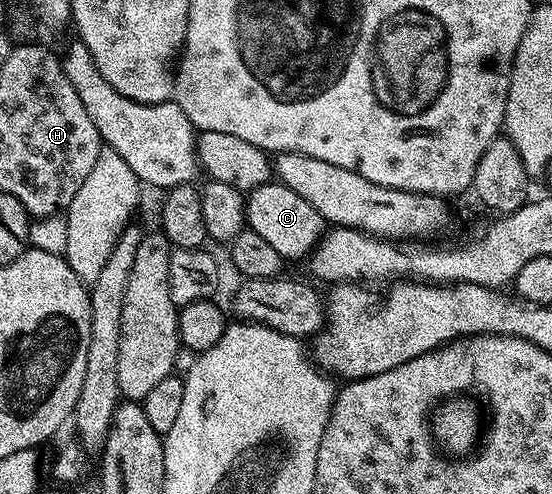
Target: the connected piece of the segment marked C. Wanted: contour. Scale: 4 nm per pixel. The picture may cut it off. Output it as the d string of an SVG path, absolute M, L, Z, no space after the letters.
M270 180L267 184L248 191L245 200L245 221L248 229L259 232L259 236L269 241L275 247L275 252L279 252L279 256L286 260L301 257L304 259L312 254L318 242L327 233L327 223L323 216L319 216L319 212L315 212L315 208L311 208L311 204L303 200L303 196L291 192L291 188L276 180Z

